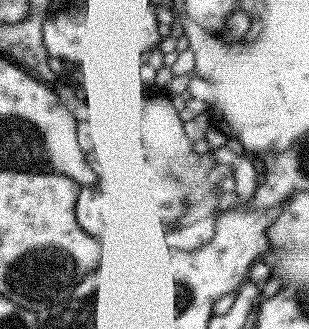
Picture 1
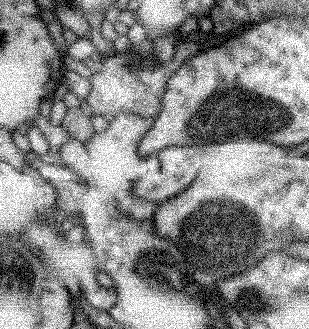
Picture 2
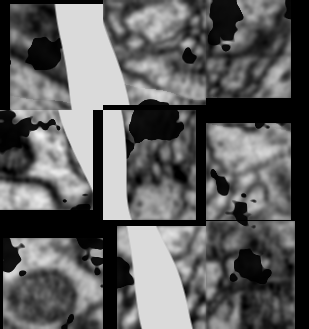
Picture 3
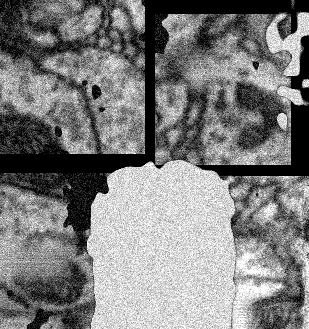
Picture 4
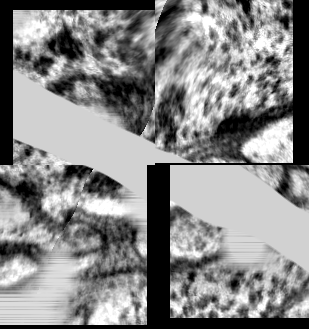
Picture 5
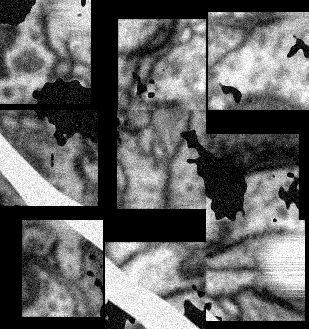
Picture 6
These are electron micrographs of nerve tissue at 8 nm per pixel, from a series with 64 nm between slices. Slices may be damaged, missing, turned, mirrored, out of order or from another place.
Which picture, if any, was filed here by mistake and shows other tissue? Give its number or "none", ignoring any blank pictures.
5

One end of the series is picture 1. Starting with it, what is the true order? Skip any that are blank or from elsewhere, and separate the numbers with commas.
1, 2, 3, 4, 6

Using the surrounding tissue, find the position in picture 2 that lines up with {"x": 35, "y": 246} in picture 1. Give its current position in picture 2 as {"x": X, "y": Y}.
{"x": 244, "y": 201}

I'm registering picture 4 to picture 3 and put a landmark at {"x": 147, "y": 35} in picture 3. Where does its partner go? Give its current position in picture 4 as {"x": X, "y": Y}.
{"x": 64, "y": 37}

